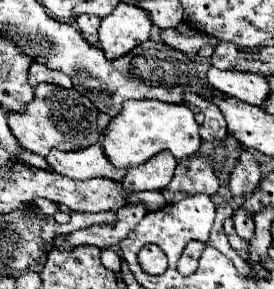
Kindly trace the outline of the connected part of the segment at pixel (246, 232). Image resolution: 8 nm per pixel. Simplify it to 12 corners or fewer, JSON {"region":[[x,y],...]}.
{"region":[[238,208],[232,216],[240,238],[254,236],[254,222],[246,210]]}

